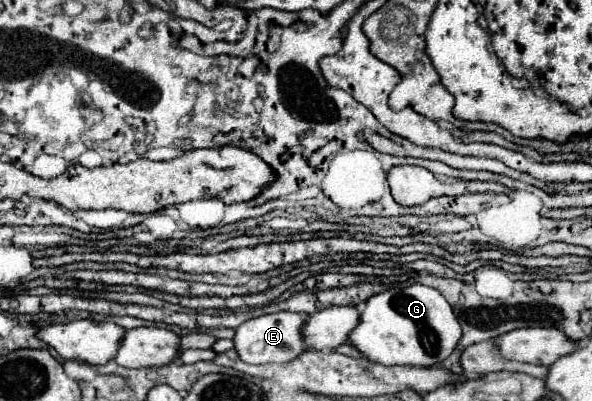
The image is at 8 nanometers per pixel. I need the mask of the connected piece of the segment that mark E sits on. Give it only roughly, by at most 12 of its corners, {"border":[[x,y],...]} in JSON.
{"border":[[292,311],[254,317],[236,329],[244,363],[286,363],[304,351]]}

